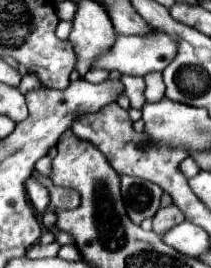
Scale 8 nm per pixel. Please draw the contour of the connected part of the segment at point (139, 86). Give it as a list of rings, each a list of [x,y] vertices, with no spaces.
[[[122,75],[121,81],[125,86],[125,93],[130,100],[130,107],[140,110],[146,103],[146,99],[144,96],[144,77],[132,77]]]

